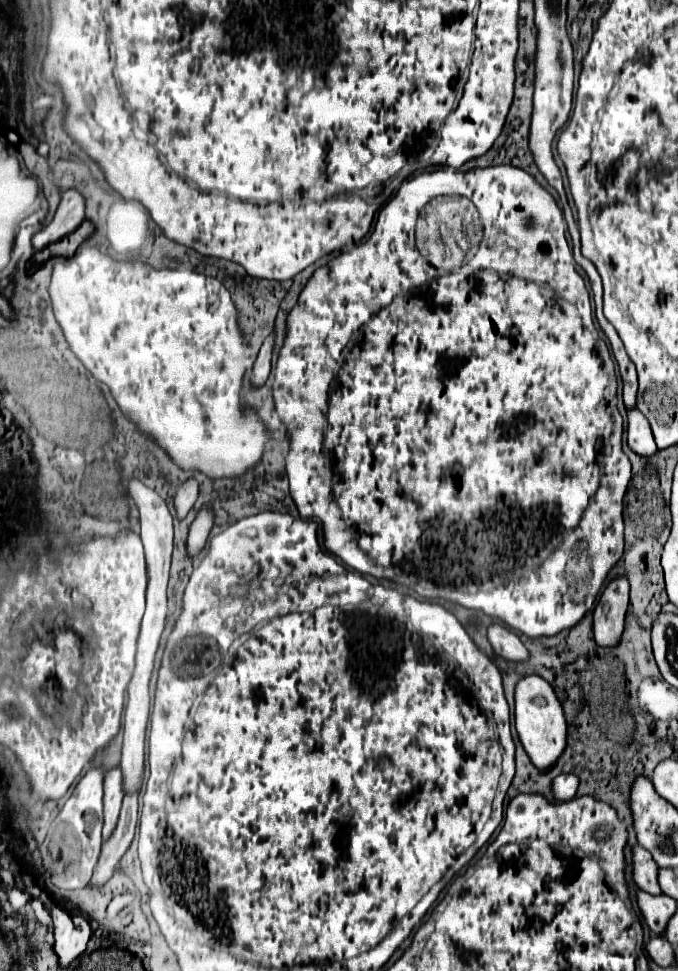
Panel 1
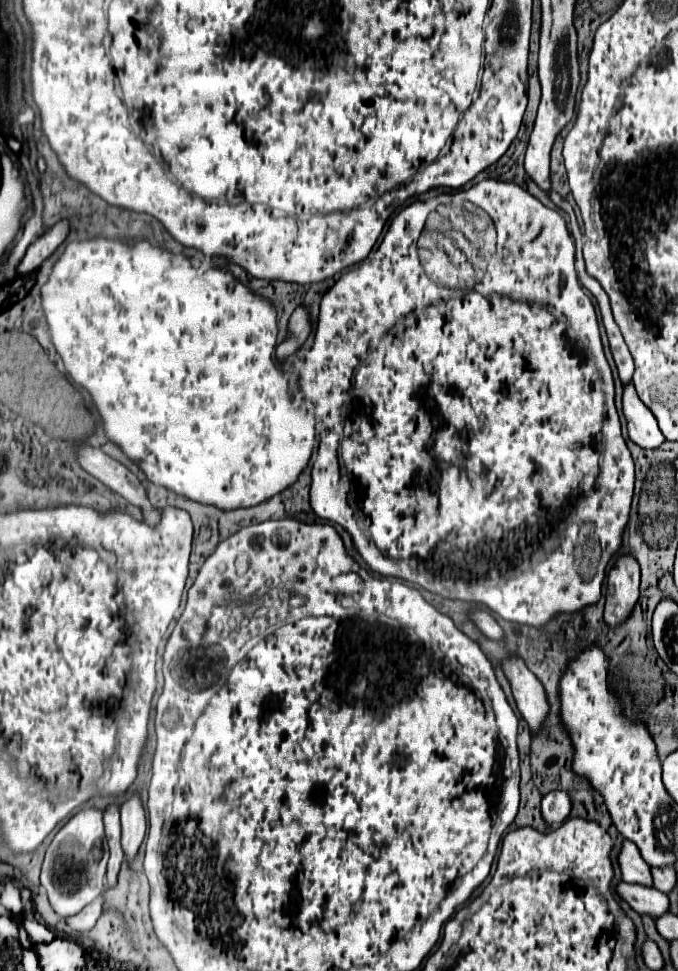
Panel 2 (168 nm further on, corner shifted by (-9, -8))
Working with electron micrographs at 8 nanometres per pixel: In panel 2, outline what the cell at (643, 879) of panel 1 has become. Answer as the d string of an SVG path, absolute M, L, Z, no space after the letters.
M623 840L621 852L617 854L617 862L619 862L619 868L621 868L623 882L651 886L651 874L649 874L651 868L639 856L639 850L635 848L635 844L631 844L629 840Z

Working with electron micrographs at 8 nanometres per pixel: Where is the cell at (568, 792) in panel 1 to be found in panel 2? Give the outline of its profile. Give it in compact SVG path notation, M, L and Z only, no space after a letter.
M553 790L541 800L541 816L543 816L545 824L551 828L561 826L567 820L569 810L571 810L571 800L569 800L567 792Z

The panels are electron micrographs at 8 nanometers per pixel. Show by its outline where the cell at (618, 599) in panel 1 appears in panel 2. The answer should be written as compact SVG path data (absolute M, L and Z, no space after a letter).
M631 554L617 558L607 576L607 602L605 622L611 626L621 624L631 614L639 600L639 564Z

